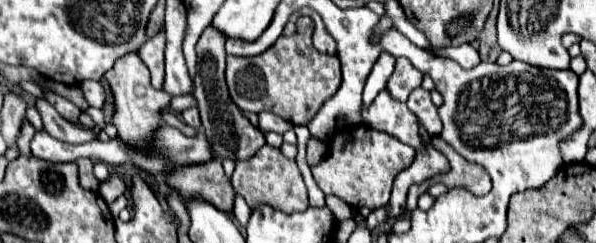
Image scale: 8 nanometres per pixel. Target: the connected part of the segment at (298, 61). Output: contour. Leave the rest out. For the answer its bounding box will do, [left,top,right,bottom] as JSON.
[226,16,342,125]

